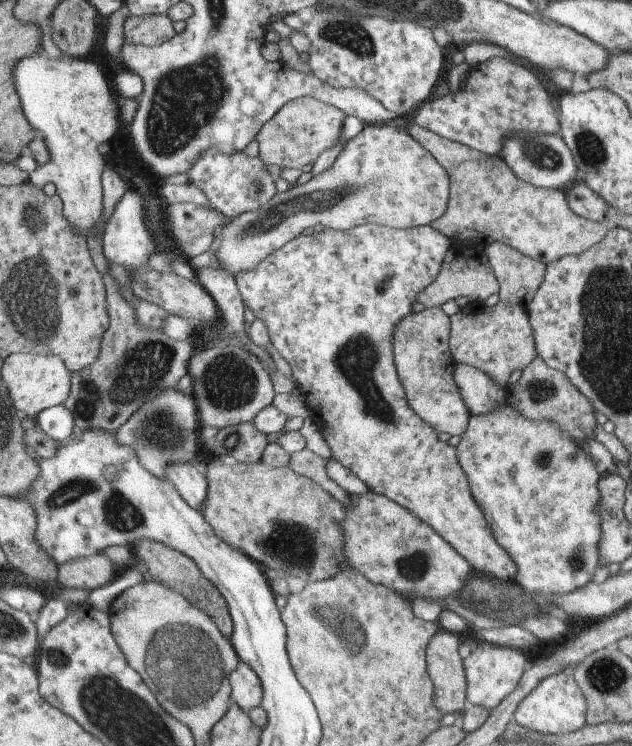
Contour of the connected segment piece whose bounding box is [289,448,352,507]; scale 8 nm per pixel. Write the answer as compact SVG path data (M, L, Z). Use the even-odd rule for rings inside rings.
M311 449L292 454L289 466L300 475L309 477L311 480L323 485L336 499L339 499L347 507L352 506L351 494L340 484L337 484L328 472L328 460L315 454Z

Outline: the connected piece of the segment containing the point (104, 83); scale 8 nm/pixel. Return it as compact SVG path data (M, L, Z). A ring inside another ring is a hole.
M38 53L37 56L33 55L32 57L27 57L22 61L19 61L16 65L15 80L19 96L22 100L22 105L24 106L25 114L31 121L31 124L35 127L37 135L43 136L45 142L47 142L47 147L49 148L49 154L51 156L46 165L40 166L35 172L30 174L31 179L29 181L40 187L44 187L49 183L55 183L57 188L59 188L59 196L63 196L62 201L66 208L66 218L75 229L82 231L82 234L87 237L88 240L90 233L93 233L94 229L104 222L104 186L102 183L102 176L105 168L105 156L101 154L99 146L101 146L105 140L111 141L111 138L121 130L121 108L120 104L117 104L117 92L113 92L113 86L111 86L113 80L112 82L109 82L109 78L105 76L105 72L103 72L95 62L89 62L88 59L78 59L73 56L52 59L51 57L46 57L43 53Z

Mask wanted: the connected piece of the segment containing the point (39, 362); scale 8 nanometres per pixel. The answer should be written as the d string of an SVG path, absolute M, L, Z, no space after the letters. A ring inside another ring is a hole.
M11 353L5 359L3 378L11 389L15 406L23 415L36 420L48 408L63 405L71 394L72 372L59 355L51 353Z

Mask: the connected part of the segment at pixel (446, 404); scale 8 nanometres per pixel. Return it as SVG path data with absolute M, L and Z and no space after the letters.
M440 307L411 313L398 324L394 336L394 361L410 405L437 432L463 436L472 417L454 377L457 362L450 347L451 317Z

